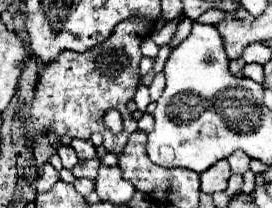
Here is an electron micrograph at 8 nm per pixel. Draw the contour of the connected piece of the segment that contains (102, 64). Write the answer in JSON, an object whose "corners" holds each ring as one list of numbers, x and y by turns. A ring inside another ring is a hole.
{"corners":[[135,18,135,24,131,20,125,20,123,24,115,26,115,32,109,36,107,42,99,44,99,48,93,48,91,52,85,54,61,52,59,60,55,60,55,64,49,64,43,76,39,76,37,80,35,98,31,104,31,120,35,128,41,132,53,130,83,140,99,132,105,138,107,152,119,154,123,150,123,144,127,144,127,138,137,130,137,122,127,110,127,102,133,100,135,88,141,78,139,76,141,42,143,42,141,36,145,36,145,32,151,34,153,28,155,20,145,22],[111,108,121,112,123,118,121,134,113,134,103,124,103,116]]}

